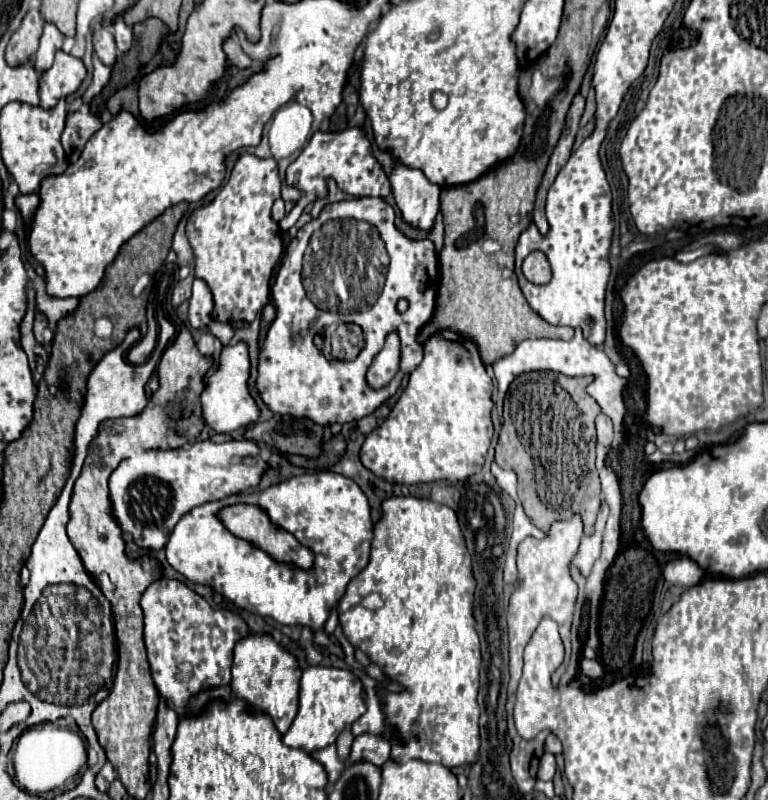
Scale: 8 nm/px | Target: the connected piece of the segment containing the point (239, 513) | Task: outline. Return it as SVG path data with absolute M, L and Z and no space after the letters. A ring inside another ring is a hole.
M236 504L220 510L220 520L224 520L224 526L246 540L252 540L258 548L264 548L274 560L280 562L294 562L300 568L312 566L312 552L304 546L298 546L292 554L292 540L294 536L272 526L268 516L260 512L260 508L250 504Z

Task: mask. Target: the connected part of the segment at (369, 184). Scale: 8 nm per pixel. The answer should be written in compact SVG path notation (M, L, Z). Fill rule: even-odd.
M346 128L344 132L314 132L308 146L302 150L298 160L294 160L288 168L290 172L286 174L286 184L294 186L306 195L301 197L295 204L291 212L279 223L283 231L288 231L298 221L304 208L311 202L323 198L328 194L328 178L334 178L338 188L354 198L362 196L388 196L390 182L382 170L382 166L376 162L376 158L370 152L370 142L360 128ZM310 182L310 186L308 186Z

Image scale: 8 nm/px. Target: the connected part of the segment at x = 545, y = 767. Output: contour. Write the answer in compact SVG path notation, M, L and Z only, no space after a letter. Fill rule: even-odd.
M546 752L542 758L540 758L540 768L538 768L538 778L540 780L552 780L554 778L554 772L556 772L556 760L550 752Z

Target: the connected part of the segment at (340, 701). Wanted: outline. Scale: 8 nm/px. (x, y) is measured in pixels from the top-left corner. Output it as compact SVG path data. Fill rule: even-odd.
M324 666L306 668L300 678L298 698L300 698L298 714L290 730L282 736L282 742L288 748L298 748L308 754L334 744L338 734L366 712L366 704L362 698L362 684L350 670L324 668Z

